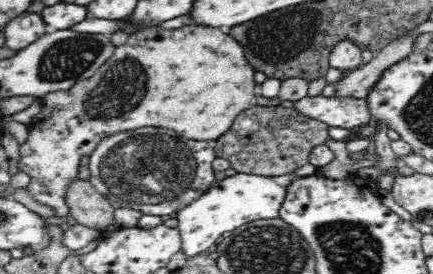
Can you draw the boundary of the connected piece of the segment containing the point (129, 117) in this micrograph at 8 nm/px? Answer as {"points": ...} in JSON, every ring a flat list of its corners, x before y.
{"points":[[185,25,173,31,147,27,136,32,129,36,125,45,117,47,113,55,91,77,78,81,67,91,45,95,42,112,28,124,27,139,19,144,18,171,31,178,27,193,39,205,53,210,54,222,61,221,68,216,68,205,64,200,67,183,78,178,81,155,89,155,103,136,139,127,165,127,189,139,214,141,231,127,231,121,237,117,237,113,253,105,257,85,253,77,255,69,247,61,243,45,221,29]]}

